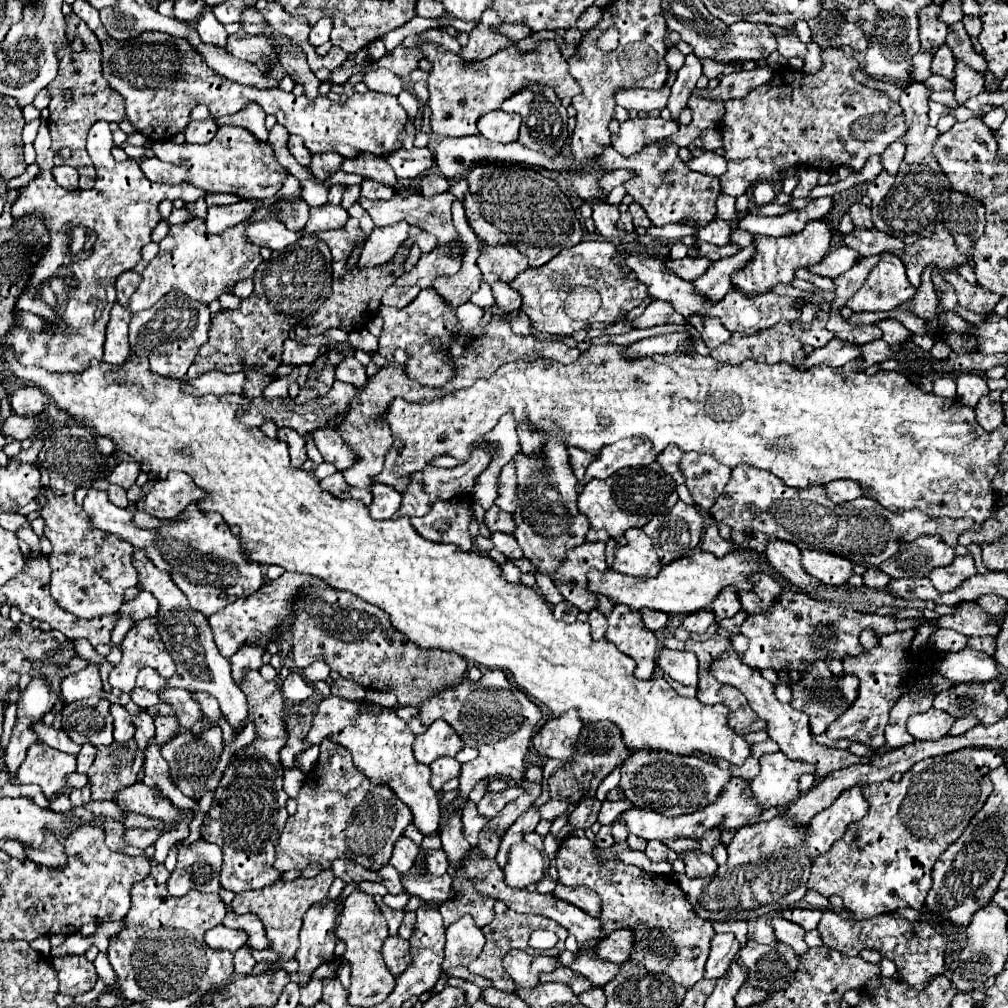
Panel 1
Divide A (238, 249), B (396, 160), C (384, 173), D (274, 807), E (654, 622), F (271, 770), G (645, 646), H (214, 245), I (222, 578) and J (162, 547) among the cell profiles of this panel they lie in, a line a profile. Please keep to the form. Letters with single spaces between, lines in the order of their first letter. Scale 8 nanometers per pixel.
A H
B
C
D F
E
G
I J

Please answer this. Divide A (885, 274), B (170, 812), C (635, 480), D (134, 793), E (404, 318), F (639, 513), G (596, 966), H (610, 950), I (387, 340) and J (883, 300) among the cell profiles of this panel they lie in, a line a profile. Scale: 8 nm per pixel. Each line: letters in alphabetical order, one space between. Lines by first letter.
A J
B D
C F
E I
G
H

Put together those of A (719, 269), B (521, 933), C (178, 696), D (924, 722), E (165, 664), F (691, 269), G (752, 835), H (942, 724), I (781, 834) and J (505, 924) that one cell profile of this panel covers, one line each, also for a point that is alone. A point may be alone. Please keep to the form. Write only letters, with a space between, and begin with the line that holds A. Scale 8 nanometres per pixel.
A
B J
C
D H
E
F
G I

